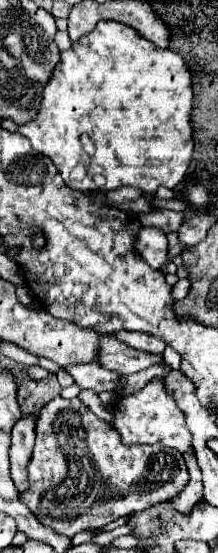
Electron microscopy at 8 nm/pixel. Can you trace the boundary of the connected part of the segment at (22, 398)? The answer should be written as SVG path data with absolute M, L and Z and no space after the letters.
M49 375L41 381L27 381L17 387L17 403L23 415L33 415L39 419L41 409L61 393L61 385L55 375Z

